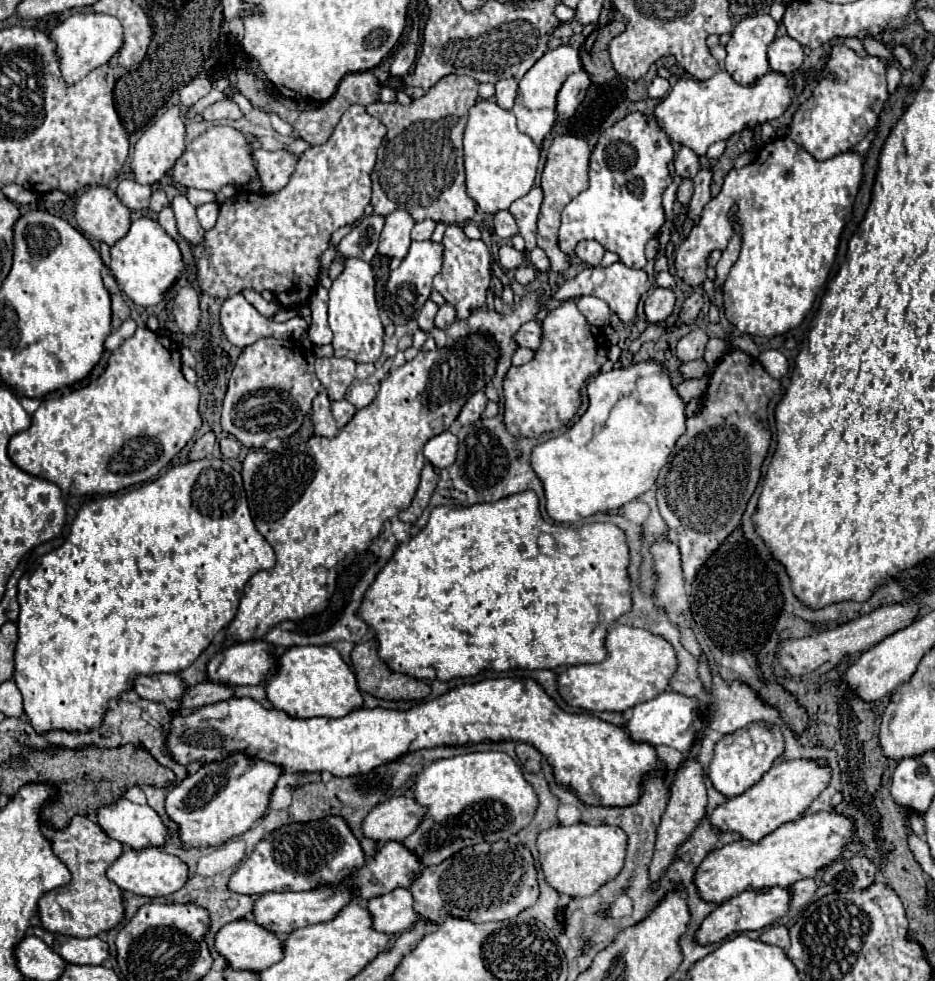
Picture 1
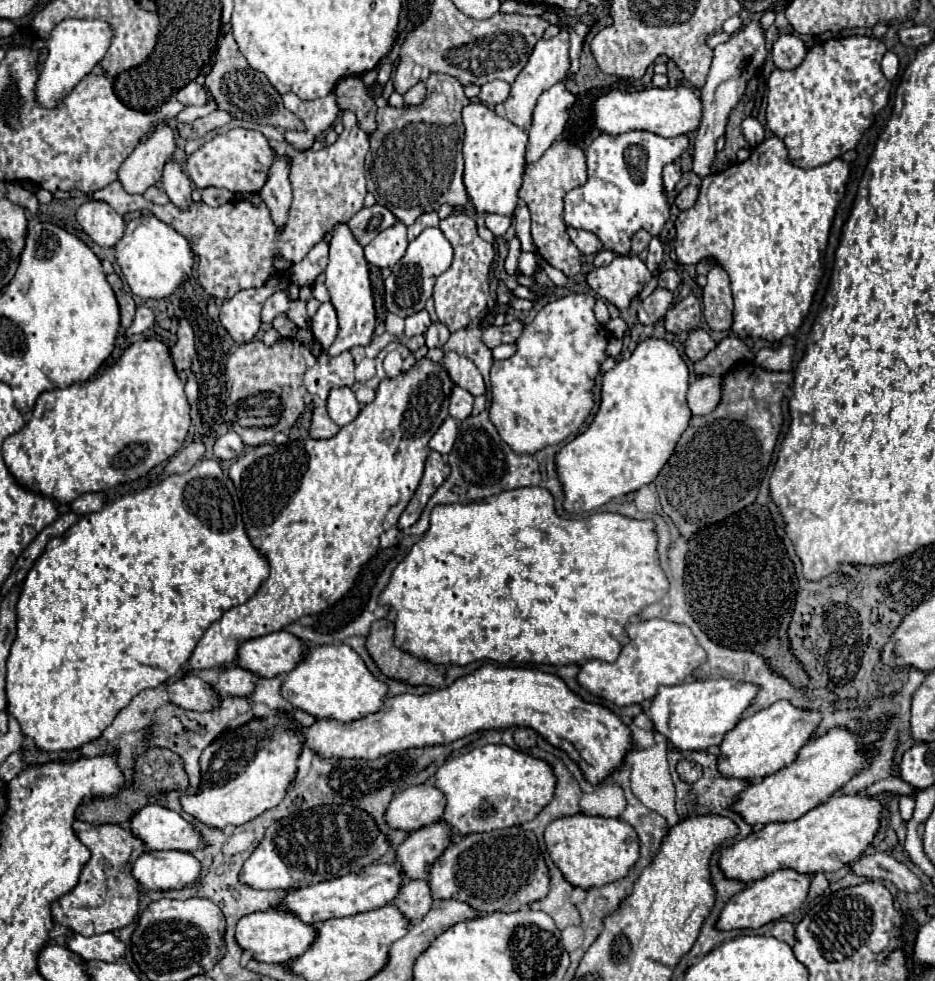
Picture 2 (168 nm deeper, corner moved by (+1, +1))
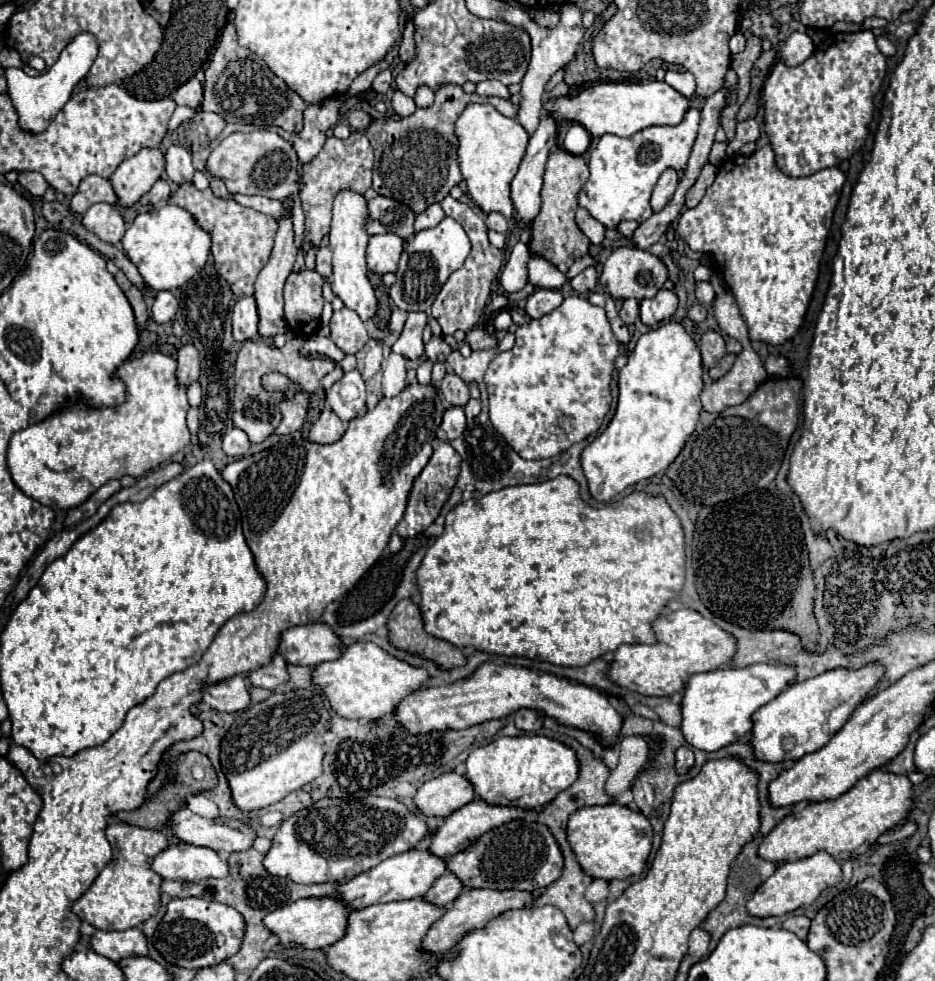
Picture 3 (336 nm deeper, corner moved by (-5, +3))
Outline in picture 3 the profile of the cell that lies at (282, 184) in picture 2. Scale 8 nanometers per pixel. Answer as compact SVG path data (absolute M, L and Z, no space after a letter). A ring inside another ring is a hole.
M287 216L287 218L279 220L279 230L275 236L275 246L273 246L271 258L255 280L253 298L257 302L257 312L259 312L259 336L263 336L263 338L273 338L277 334L285 334L285 330L287 330L287 322L283 316L283 282L287 280L287 274L291 274L291 270L293 270L295 256L297 256L297 248L293 244L293 224L291 224L291 218Z

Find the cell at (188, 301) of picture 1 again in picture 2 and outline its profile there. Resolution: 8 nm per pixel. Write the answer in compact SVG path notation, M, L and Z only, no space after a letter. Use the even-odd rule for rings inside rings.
M187 318L179 320L177 344L171 348L171 356L177 370L187 370L191 366L191 358L195 354L193 348L193 324Z

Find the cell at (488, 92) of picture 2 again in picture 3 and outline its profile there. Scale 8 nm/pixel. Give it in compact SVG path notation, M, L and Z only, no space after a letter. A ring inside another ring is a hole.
M485 80L485 82L479 82L475 92L477 92L479 96L501 96L501 98L511 98L507 86L501 84L499 80Z

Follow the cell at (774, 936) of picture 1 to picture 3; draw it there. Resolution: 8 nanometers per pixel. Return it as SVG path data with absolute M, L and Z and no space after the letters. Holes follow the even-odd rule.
M789 916L785 922L783 922L783 928L797 934L801 940L807 938L807 932L809 932L809 926L811 926L811 920L807 916Z

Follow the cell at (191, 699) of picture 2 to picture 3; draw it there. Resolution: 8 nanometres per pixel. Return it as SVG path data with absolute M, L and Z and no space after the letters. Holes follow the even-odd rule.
M239 674L203 690L203 702L219 712L243 712L249 708L249 686L245 676Z

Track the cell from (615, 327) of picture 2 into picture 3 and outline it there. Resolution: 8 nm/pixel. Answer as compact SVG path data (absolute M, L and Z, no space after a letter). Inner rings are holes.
M628 298L623 301L622 308L619 311L619 316L623 322L632 326L639 316L640 302L634 298Z

